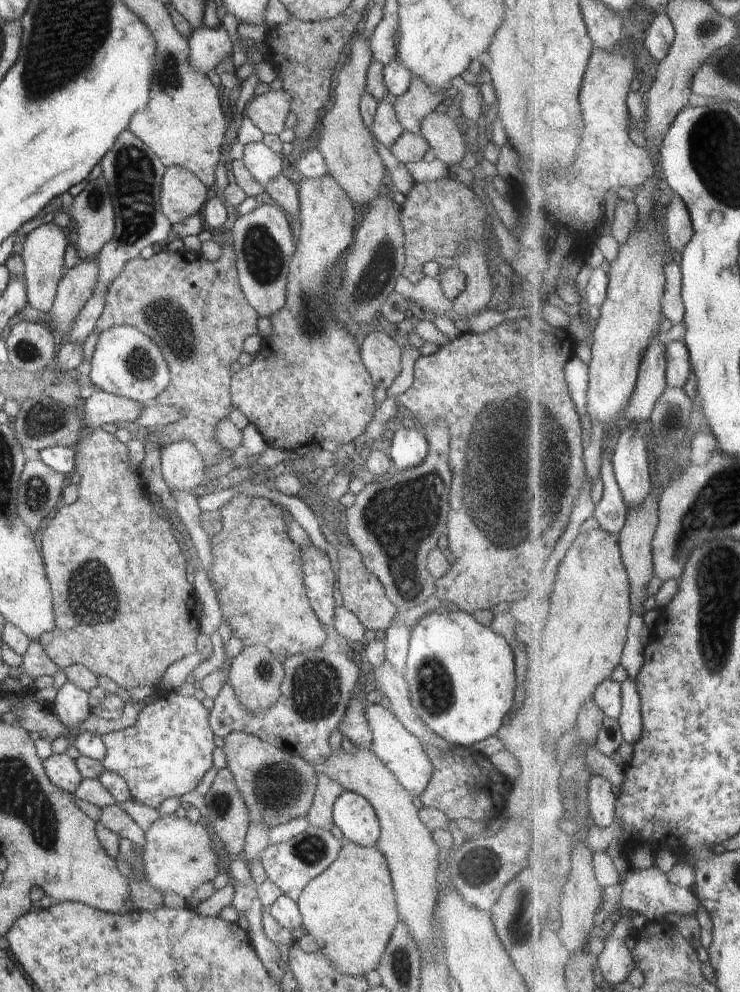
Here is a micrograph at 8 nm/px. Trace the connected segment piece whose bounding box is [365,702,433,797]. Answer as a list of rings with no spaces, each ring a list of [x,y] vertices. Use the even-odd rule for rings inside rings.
[[[366,702],[365,712],[370,732],[372,732],[373,753],[380,758],[380,762],[392,772],[410,796],[420,796],[428,786],[433,770],[432,762],[428,760],[421,740],[408,732],[394,713],[382,705]]]

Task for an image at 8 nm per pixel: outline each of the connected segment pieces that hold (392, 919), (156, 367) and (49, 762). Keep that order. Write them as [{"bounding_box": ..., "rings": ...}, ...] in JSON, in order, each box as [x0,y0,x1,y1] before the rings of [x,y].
[{"bounding_box":[296,841,399,976],"rings":[[[343,841],[343,847],[336,860],[304,887],[296,904],[302,915],[302,928],[305,934],[312,936],[318,945],[318,952],[330,962],[334,970],[350,976],[365,975],[377,970],[384,950],[392,938],[392,932],[396,928],[399,914],[388,864],[375,846],[364,848]]]},{"bounding_box":[90,326,171,403],"rings":[[[118,326],[99,331],[98,342],[90,361],[90,380],[95,388],[140,403],[153,403],[168,384],[171,374],[160,348],[130,326]]]},{"bounding_box":[43,753,83,795],"rings":[[[66,753],[49,756],[43,760],[48,780],[60,790],[74,795],[83,777],[78,770],[75,759]]]}]

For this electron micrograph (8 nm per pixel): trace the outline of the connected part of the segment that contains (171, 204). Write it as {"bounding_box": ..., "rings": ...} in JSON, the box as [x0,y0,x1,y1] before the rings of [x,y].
{"bounding_box":[160,166,212,226],"rings":[[[181,166],[168,167],[163,174],[160,206],[162,214],[174,226],[189,216],[202,213],[212,191],[190,170]]]}

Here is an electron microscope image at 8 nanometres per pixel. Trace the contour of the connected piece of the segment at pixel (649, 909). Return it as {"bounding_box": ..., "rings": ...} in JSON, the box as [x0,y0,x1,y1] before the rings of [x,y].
{"bounding_box":[621,867,701,922],"rings":[[[630,867],[623,886],[623,904],[621,906],[635,914],[645,915],[648,921],[664,922],[672,912],[697,913],[701,906],[701,901],[697,898],[694,889],[680,886],[678,883],[674,884],[667,872],[656,870],[653,867],[646,870]]]}

